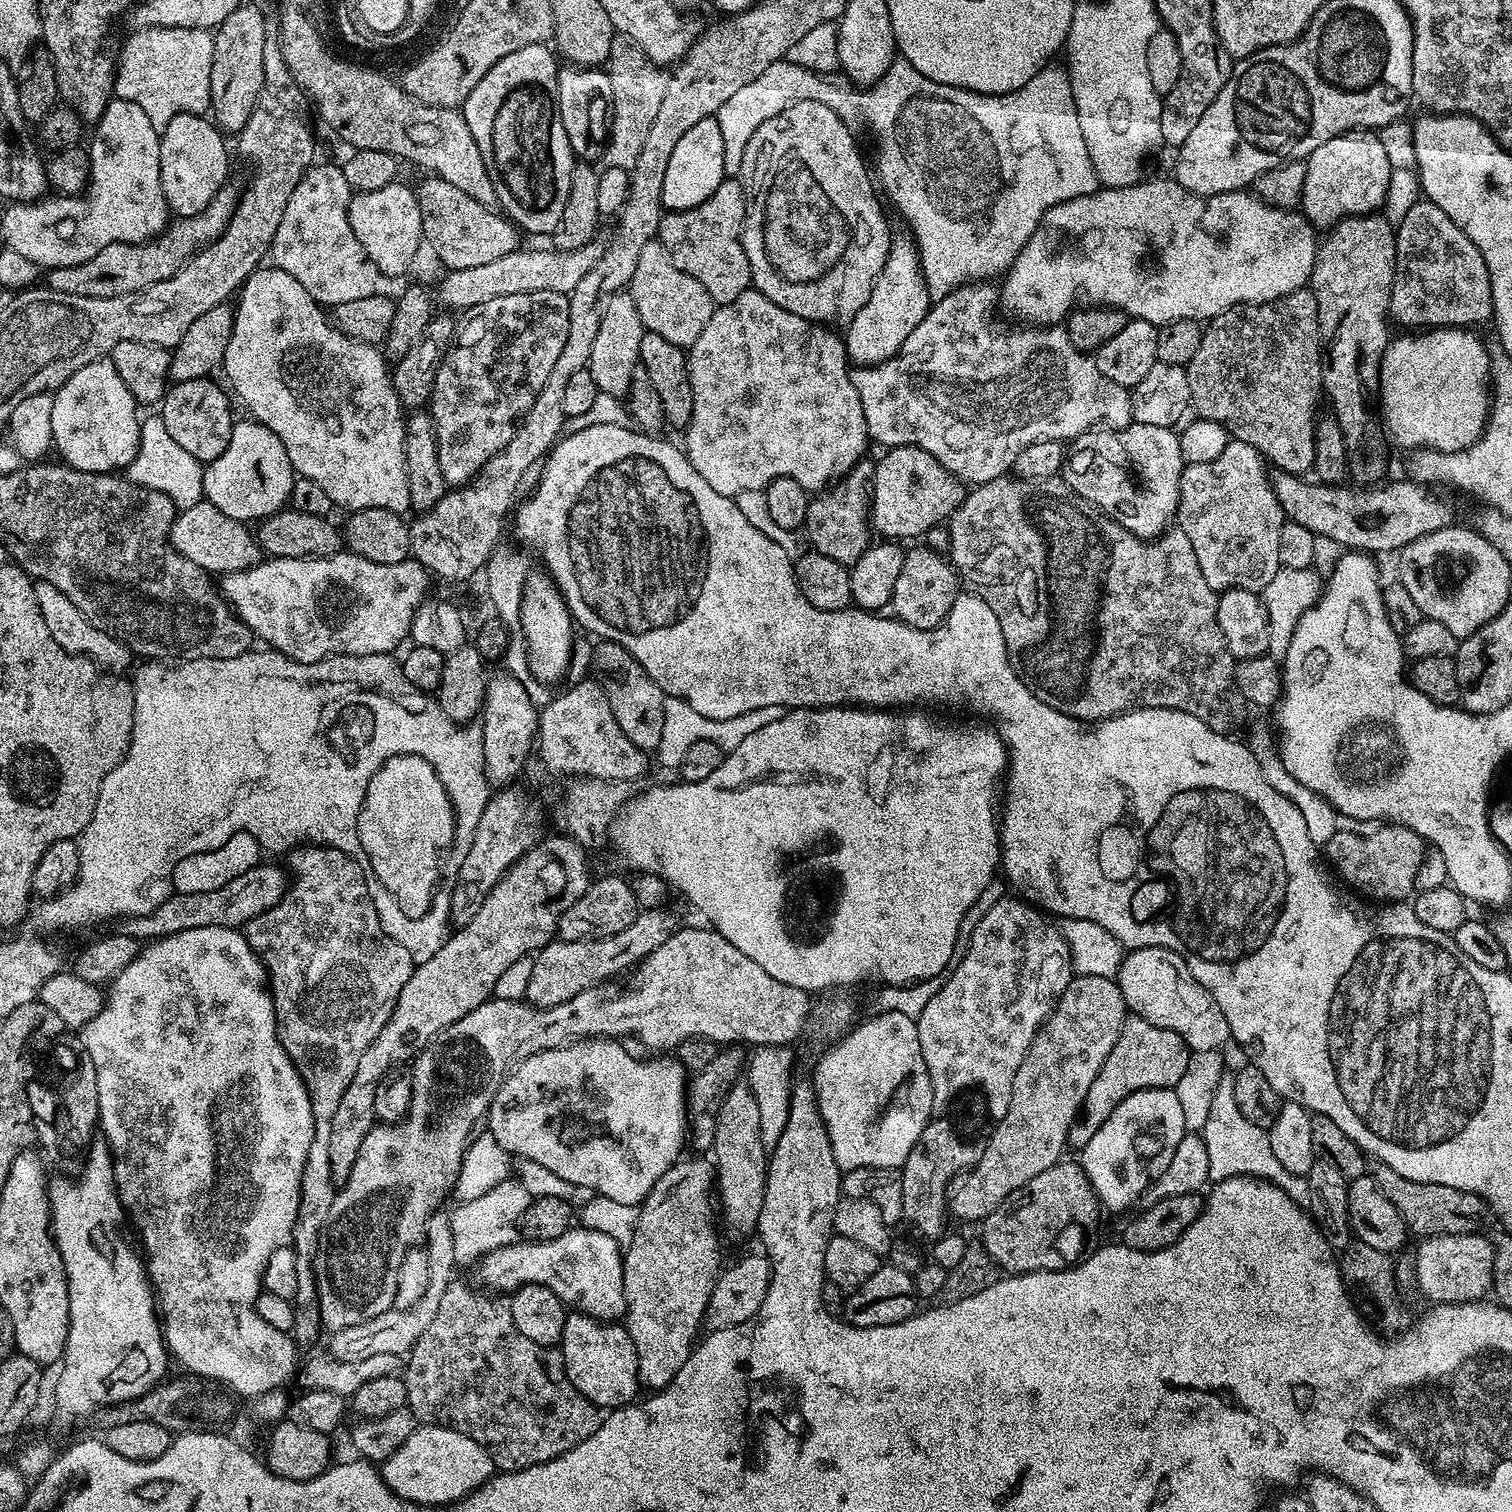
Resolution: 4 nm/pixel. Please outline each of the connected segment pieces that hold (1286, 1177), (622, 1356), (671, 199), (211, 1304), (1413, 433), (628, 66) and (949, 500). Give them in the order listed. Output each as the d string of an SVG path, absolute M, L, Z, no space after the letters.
M1224 1074L1214 1090L1213 1101L1210 1102L1210 1114L1207 1115L1202 1135L1206 1142L1206 1155L1210 1158L1209 1181L1229 1180L1231 1176L1255 1176L1277 1184L1295 1204L1311 1205L1310 1186L1307 1179L1288 1172L1277 1158L1274 1158L1268 1132L1254 1126L1254 1122L1242 1118L1242 1110L1238 1110L1238 1102L1234 1102L1231 1075Z
M569 1311L558 1347L561 1354L564 1355L564 1365L570 1382L597 1408L615 1410L637 1399L636 1391L641 1391L642 1388L638 1378L638 1354L634 1350L634 1342L630 1342L630 1334L623 1323L601 1322L582 1312Z
M707 116L702 122L697 122L682 134L682 139L674 145L674 154L670 154L670 162L666 166L666 179L662 181L662 202L669 212L681 212L690 210L714 190L726 179L724 170L724 151L722 150L722 130L715 118Z
M198 926L194 930L182 930L178 934L162 936L159 940L145 943L137 951L137 954L125 968L120 969L112 977L106 988L106 995L103 997L103 1004L100 1013L93 1018L82 1029L82 1039L86 1050L90 1050L90 1062L94 1062L94 1071L98 1074L98 1110L100 1119L98 1121L99 1129L106 1137L106 1143L112 1150L112 1169L116 1175L116 1192L120 1200L124 1203L124 1211L127 1219L136 1223L136 1228L140 1231L140 1240L144 1243L143 1255L146 1257L146 1267L148 1269L148 1279L152 1281L153 1289L158 1297L158 1308L162 1313L162 1331L164 1342L170 1353L171 1359L181 1364L191 1375L201 1377L208 1381L223 1386L231 1390L237 1397L249 1396L255 1398L261 1396L263 1392L275 1392L285 1387L284 1383L296 1372L296 1351L298 1345L289 1333L282 1330L274 1330L266 1322L262 1322L260 1315L256 1313L256 1300L260 1297L262 1291L262 1281L264 1271L268 1265L268 1259L279 1248L289 1247L292 1239L292 1231L298 1218L298 1206L300 1205L300 1179L302 1170L306 1166L306 1158L310 1150L310 1142L314 1142L316 1137L316 1127L314 1126L314 1114L312 1113L312 1103L308 1097L308 1091L304 1085L304 1080L298 1074L294 1062L288 1057L280 1035L276 1032L276 1007L272 1004L272 994L268 986L268 978L264 970L264 963L260 961L256 951L250 946L247 935L239 928L227 928L226 926Z
M1436 326L1424 330L1421 336L1404 336L1401 340L1393 339L1380 363L1380 391L1378 393L1379 407L1384 407L1384 428L1392 435L1396 444L1401 444L1404 450L1435 450L1437 452L1462 452L1473 447L1476 439L1483 437L1486 432L1488 414L1490 411L1490 373L1492 360L1488 356L1485 341L1475 336L1475 331L1464 326Z
M613 35L606 71L612 91L612 110L608 149L604 151L603 163L607 167L618 167L627 171L638 162L642 146L650 135L650 125L662 107L666 95L669 73L652 61L645 52L627 36Z
M898 446L887 449L881 460L875 461L876 473L872 479L870 493L870 524L873 529L881 532L881 537L889 541L905 542L911 536L923 537L931 528L943 525L953 510L964 501L966 495L965 485L952 473L942 466L926 450L918 446Z

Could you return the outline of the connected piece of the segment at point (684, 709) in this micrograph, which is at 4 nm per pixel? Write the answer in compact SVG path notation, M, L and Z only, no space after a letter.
M665 696L662 714L662 742L654 753L655 759L660 759L660 764L664 768L679 769L684 751L694 746L694 742L705 740L714 742L719 748L725 750L733 748L738 746L738 742L743 742L749 734L754 734L754 730L762 730L762 726L770 726L770 722L778 722L778 718L782 718L785 711L782 706L762 706L762 710L750 710L746 714L738 714L738 718L715 720L698 714L698 710L682 702L682 698Z

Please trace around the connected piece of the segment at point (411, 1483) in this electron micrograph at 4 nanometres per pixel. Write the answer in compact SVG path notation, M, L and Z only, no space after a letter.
M437 1424L417 1426L414 1434L390 1454L388 1460L383 1461L382 1475L386 1486L401 1500L409 1500L415 1504L431 1504L433 1506L447 1506L458 1500L465 1500L476 1488L488 1483L494 1475L494 1465L490 1454L474 1438L462 1434L457 1428L443 1428Z

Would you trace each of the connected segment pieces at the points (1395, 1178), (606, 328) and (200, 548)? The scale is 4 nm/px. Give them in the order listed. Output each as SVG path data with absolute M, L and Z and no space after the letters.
M1371 1161L1368 1174L1375 1180L1376 1188L1386 1198L1393 1202L1394 1208L1402 1214L1409 1231L1417 1237L1445 1236L1446 1234L1469 1235L1485 1218L1488 1218L1487 1204L1480 1196L1469 1191L1456 1190L1452 1186L1442 1186L1441 1183L1416 1182L1405 1178L1396 1170L1380 1161Z
M631 291L615 292L604 301L602 307L602 326L598 326L598 335L594 338L587 367L601 393L624 398L632 384L634 370L640 363L640 347L646 329L642 318L638 318L638 306L634 306Z
M199 500L194 506L183 509L172 522L173 546L183 556L190 558L209 574L227 574L253 568L262 559L260 546L256 542L253 529L245 521L228 518L209 500Z

